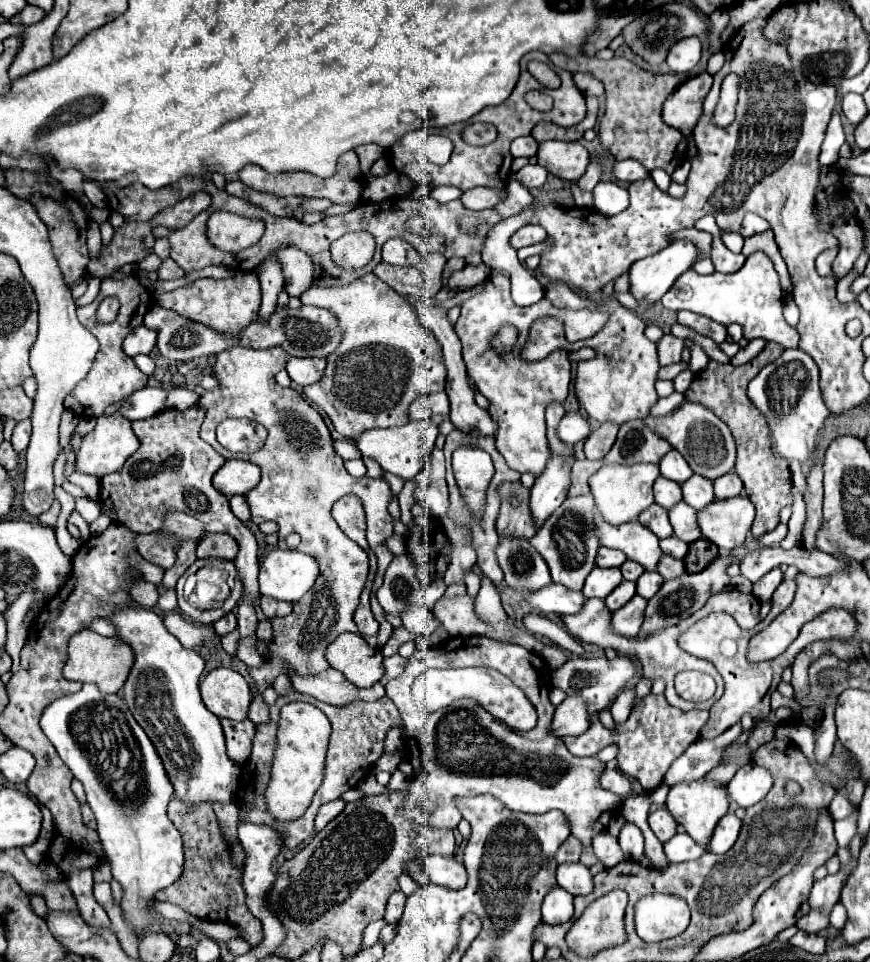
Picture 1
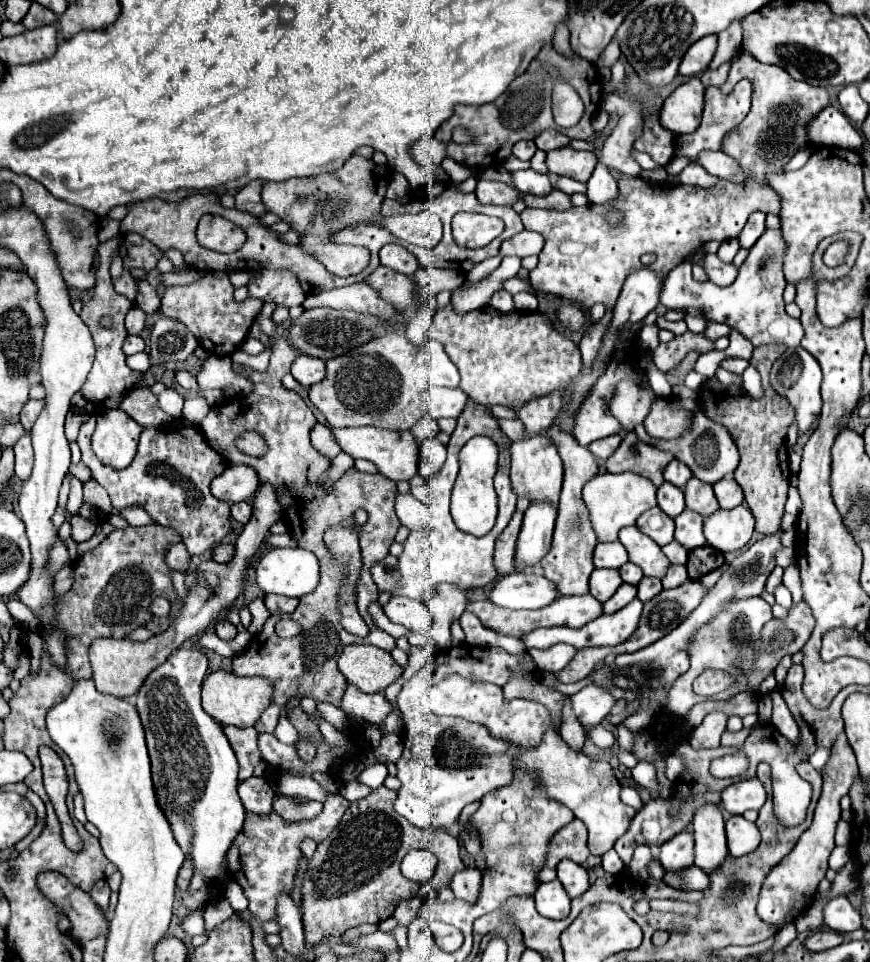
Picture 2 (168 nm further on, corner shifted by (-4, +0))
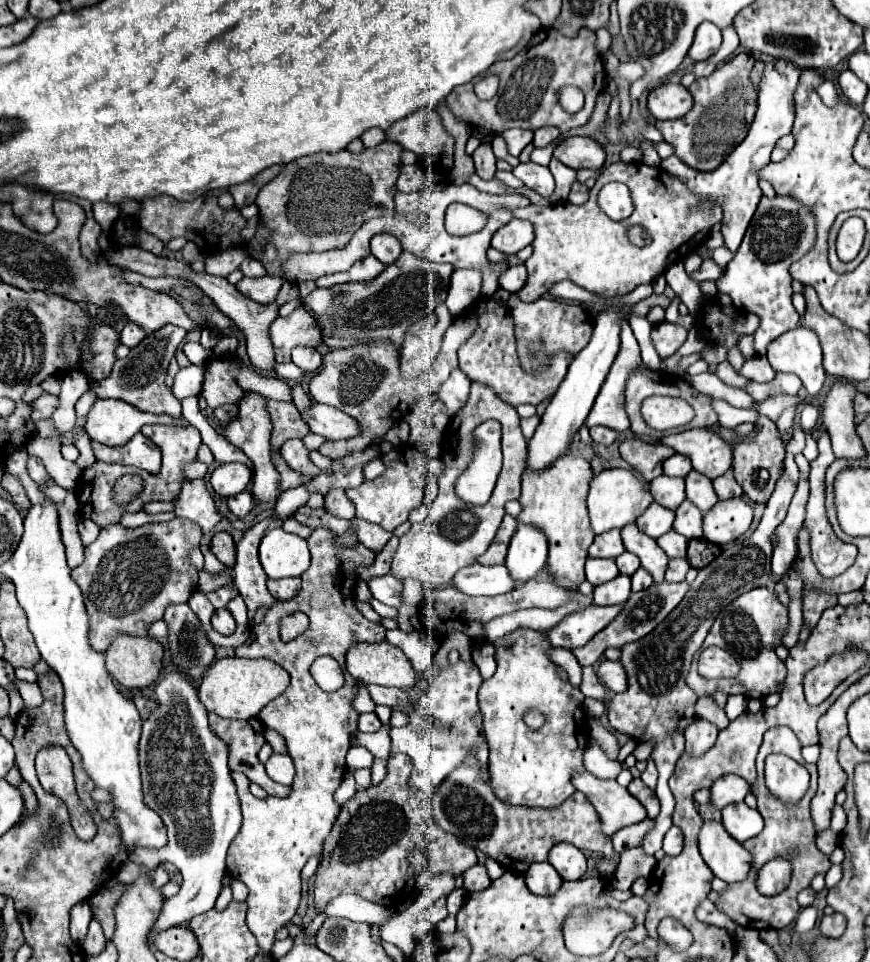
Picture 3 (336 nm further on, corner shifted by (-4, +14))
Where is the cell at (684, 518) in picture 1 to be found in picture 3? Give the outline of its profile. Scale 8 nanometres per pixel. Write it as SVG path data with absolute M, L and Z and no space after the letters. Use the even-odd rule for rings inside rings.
M684 500L676 510L674 530L688 540L702 538L702 512L696 506L692 506L692 502Z

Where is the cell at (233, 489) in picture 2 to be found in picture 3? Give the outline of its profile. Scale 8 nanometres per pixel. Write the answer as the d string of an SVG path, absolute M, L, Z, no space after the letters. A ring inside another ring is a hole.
M238 462L222 464L210 476L210 484L214 492L224 498L240 494L250 484L250 480L252 480L252 470L246 464L238 464Z

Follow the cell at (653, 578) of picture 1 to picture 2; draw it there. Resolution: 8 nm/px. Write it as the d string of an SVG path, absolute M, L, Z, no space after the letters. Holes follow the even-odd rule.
M642 578L636 588L638 588L638 598L640 598L642 602L648 602L648 600L652 600L656 594L660 594L662 582L660 582L660 578Z

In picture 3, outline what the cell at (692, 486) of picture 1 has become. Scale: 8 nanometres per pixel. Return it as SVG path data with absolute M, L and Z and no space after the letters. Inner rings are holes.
M696 470L686 476L686 498L702 512L708 512L718 502L718 496L712 488L712 480Z

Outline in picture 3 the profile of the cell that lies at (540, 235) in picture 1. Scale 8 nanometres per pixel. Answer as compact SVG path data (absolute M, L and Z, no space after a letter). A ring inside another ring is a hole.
M510 220L506 226L502 226L494 238L492 238L492 248L504 252L506 256L516 254L524 246L532 244L534 240L534 228L526 220Z

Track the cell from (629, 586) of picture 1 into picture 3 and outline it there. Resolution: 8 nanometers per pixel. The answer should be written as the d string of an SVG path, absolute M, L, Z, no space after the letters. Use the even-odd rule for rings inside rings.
M616 576L614 580L594 588L594 604L596 606L624 604L628 600L628 596L630 596L630 578L628 576Z

